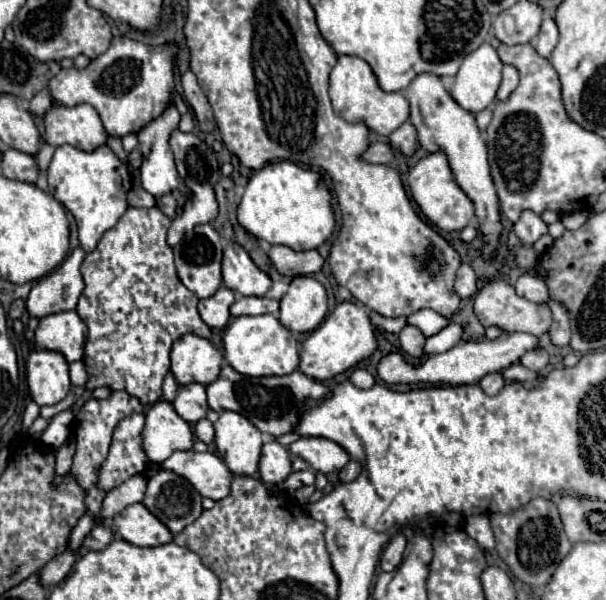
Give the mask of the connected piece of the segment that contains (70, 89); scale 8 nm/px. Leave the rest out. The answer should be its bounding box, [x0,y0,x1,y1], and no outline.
[50,36,174,136]

